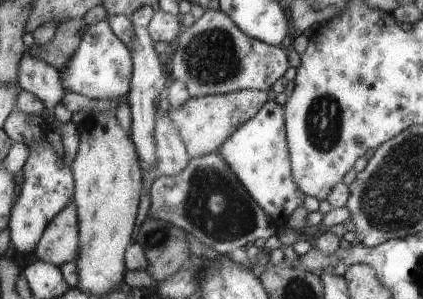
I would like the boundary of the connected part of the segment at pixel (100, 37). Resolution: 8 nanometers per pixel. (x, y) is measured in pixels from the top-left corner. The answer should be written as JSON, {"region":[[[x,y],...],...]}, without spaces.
{"region":[[[106,19],[87,26],[66,70],[61,72],[62,82],[66,90],[91,99],[120,101],[130,92],[134,69],[135,62],[129,46],[118,38],[110,21]]]}

